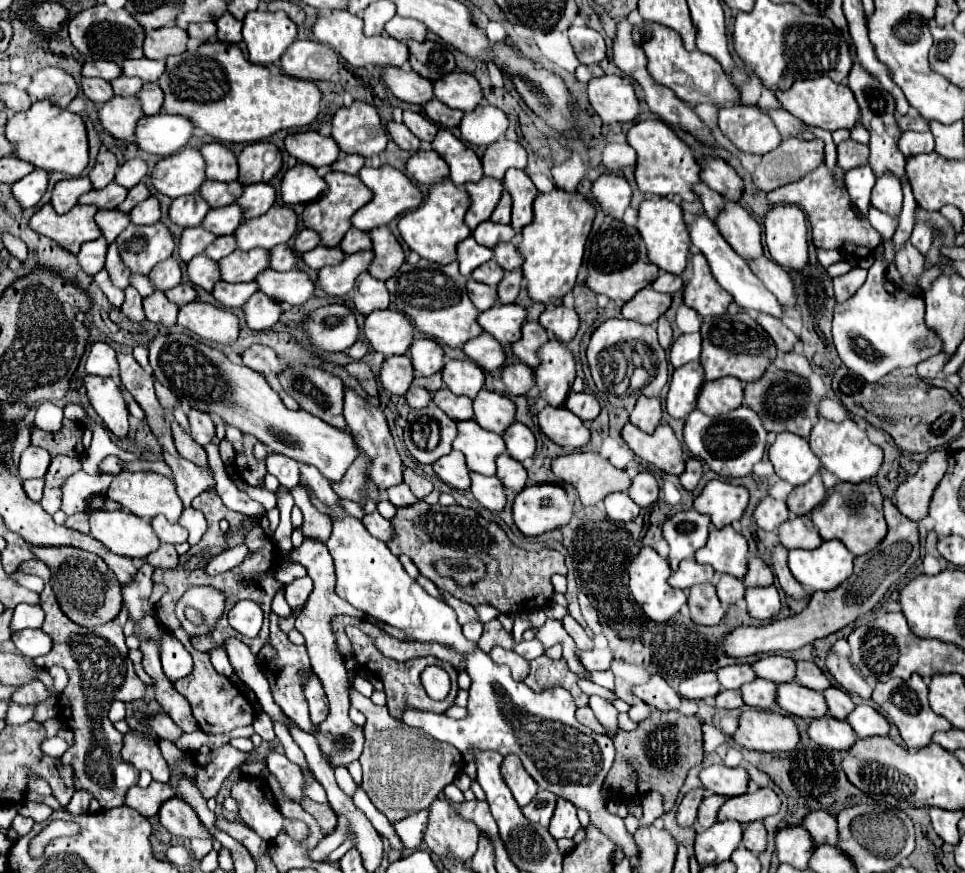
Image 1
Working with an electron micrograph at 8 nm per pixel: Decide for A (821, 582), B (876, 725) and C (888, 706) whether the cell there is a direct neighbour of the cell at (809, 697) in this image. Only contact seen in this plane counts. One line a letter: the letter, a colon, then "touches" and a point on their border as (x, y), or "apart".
A: apart
B: apart
C: apart

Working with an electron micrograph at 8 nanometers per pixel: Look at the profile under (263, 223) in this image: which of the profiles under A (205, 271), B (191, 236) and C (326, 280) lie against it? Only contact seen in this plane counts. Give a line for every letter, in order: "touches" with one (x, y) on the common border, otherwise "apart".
A: apart
B: apart
C: apart

